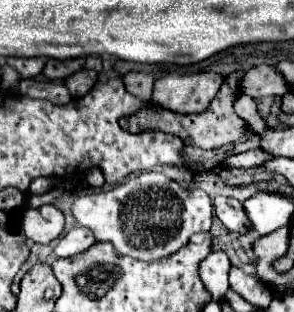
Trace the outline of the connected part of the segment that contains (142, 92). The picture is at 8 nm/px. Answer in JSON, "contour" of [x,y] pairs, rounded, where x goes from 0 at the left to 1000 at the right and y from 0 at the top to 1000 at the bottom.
{"contour":[[[435,231],[415,256],[422,256],[429,288],[449,308],[463,308],[476,321],[510,321],[517,269],[524,269],[524,250],[510,237],[490,237],[490,231]]]}

